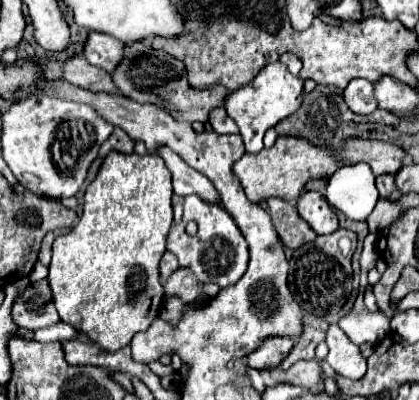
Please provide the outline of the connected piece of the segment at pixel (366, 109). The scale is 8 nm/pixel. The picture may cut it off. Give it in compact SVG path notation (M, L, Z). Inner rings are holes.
M353 79L349 87L343 91L347 107L357 115L371 115L379 105L373 95L373 83L367 79Z

